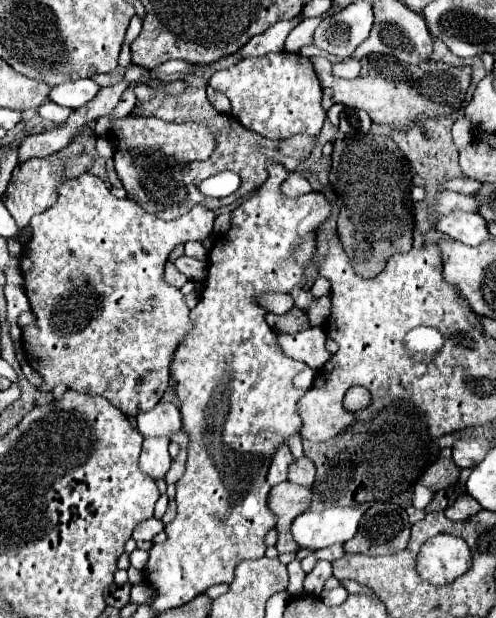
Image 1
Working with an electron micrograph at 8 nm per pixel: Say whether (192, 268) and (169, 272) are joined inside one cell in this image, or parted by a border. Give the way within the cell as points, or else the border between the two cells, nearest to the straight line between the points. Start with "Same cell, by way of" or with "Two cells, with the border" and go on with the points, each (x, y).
Two cells, with the border (174, 263), (174, 265), (176, 265), (176, 267), (178, 268), (178, 271), (180, 271), (180, 273), (183, 273), (189, 280)

